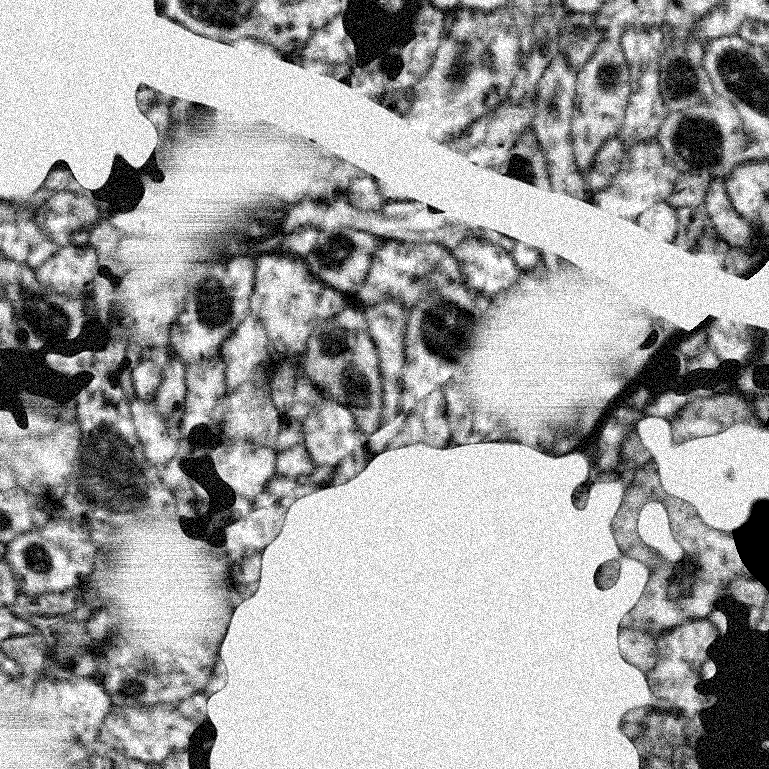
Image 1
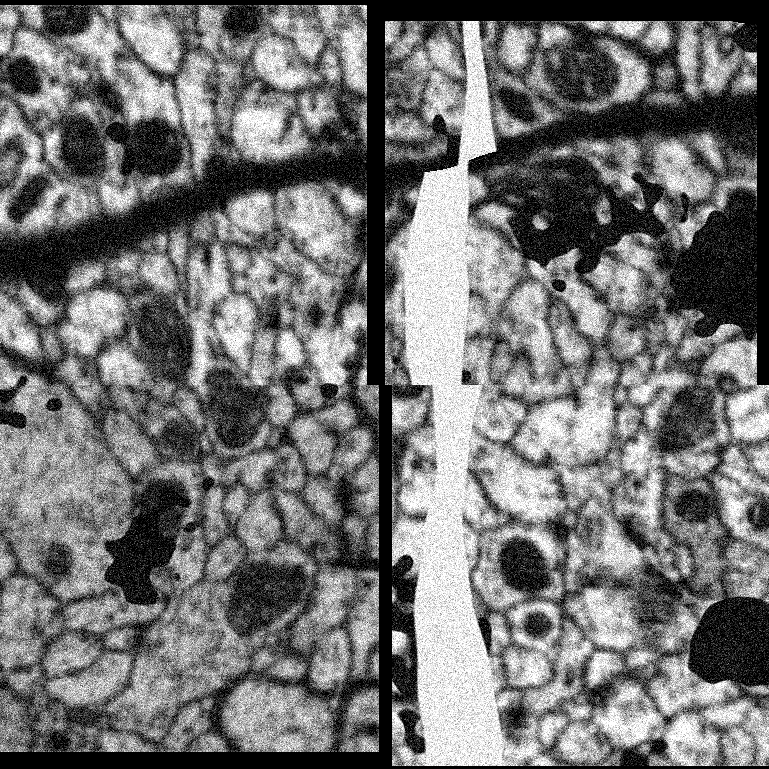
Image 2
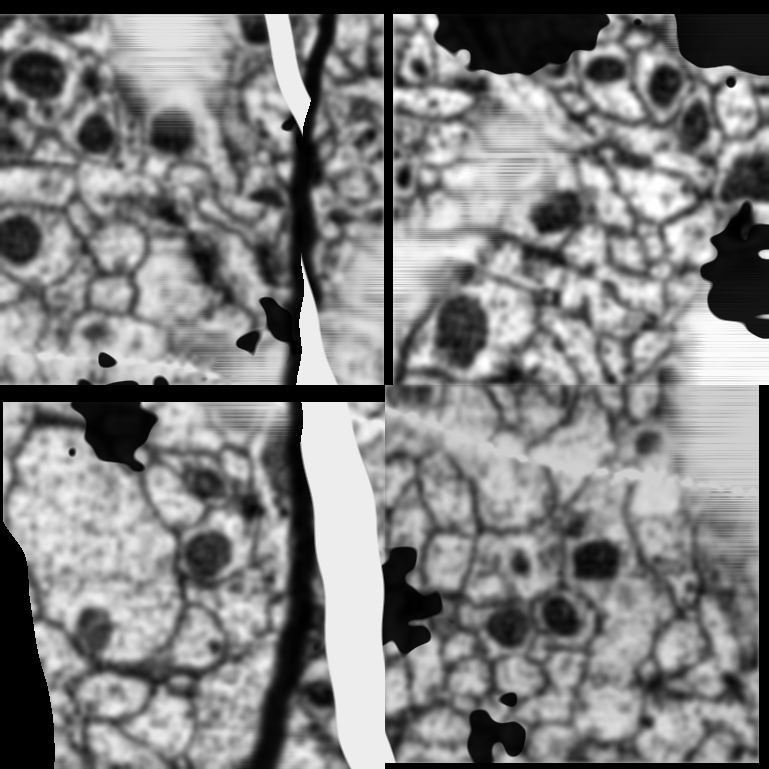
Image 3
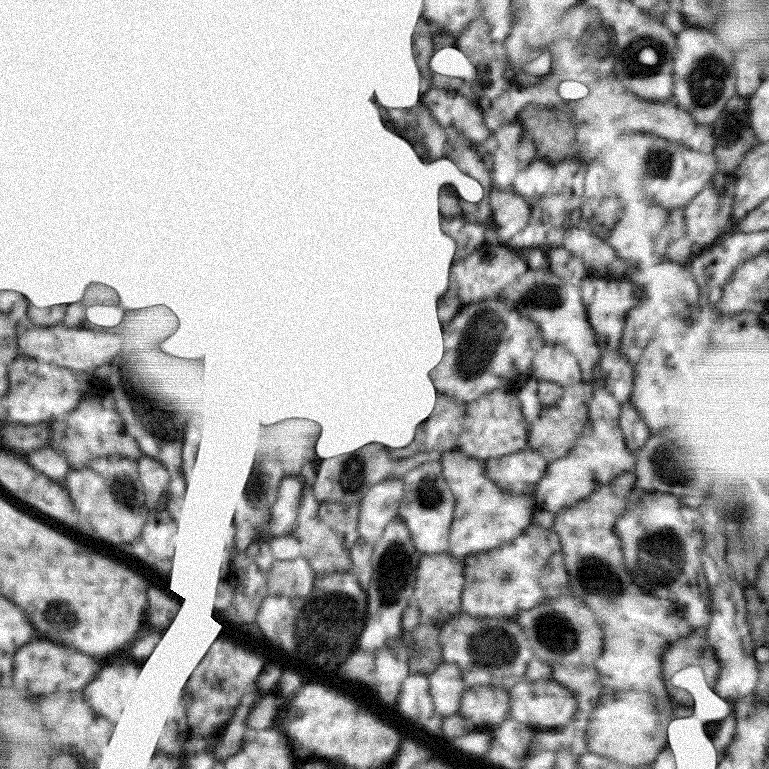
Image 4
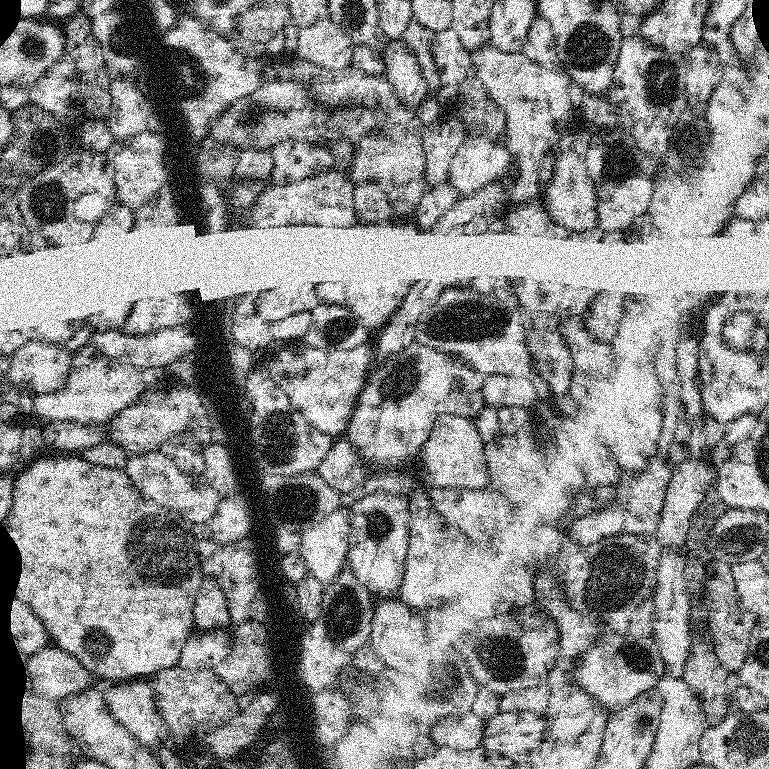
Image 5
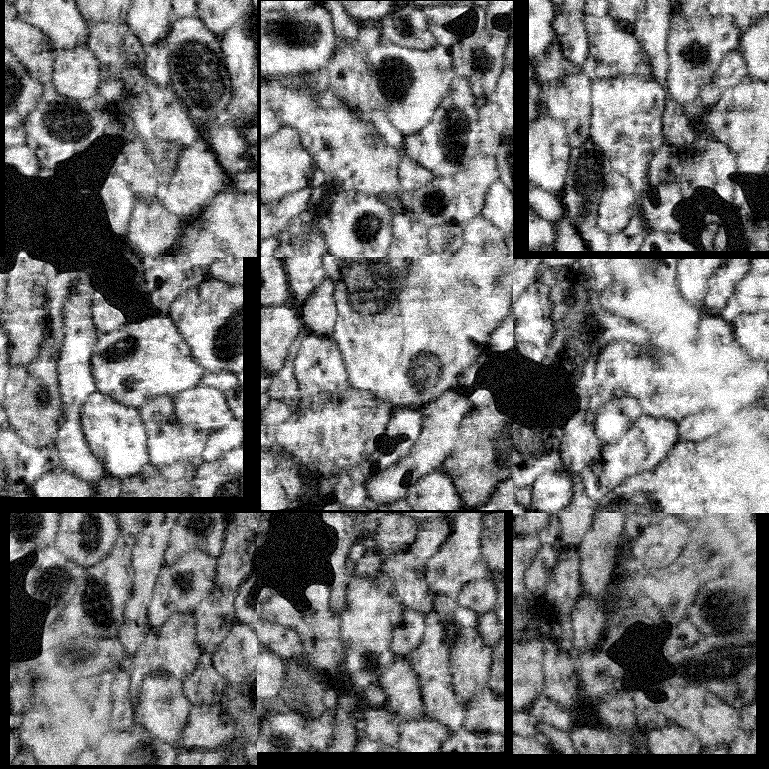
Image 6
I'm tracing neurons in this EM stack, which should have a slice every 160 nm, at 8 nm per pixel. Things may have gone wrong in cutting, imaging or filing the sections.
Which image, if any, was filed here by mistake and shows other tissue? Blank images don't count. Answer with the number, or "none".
none

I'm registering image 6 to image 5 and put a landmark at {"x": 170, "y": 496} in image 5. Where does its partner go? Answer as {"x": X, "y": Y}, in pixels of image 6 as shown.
{"x": 626, "y": 466}

